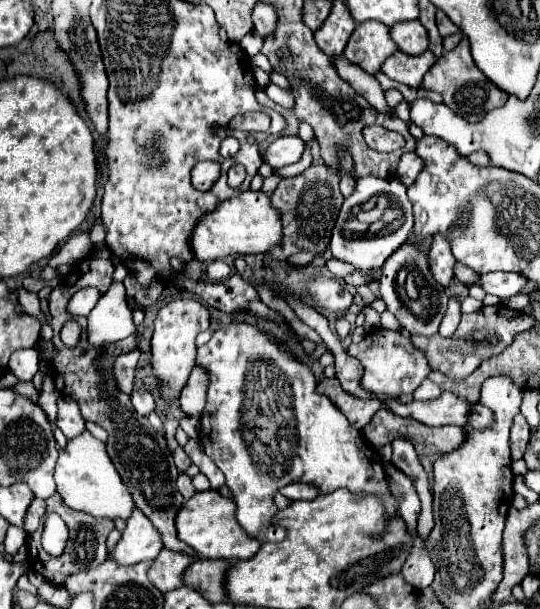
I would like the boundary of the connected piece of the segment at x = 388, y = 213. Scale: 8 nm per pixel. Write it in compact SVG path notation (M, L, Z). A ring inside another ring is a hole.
M357 178L355 190L351 192L349 198L345 198L343 208L339 212L339 218L333 228L333 238L331 238L331 252L337 260L349 262L359 270L371 270L379 268L385 264L385 260L399 248L403 242L407 242L409 234L413 228L413 212L411 212L411 202L407 198L407 188L397 180L397 178ZM375 196L387 196L391 198L391 204L385 208L385 216L379 222L359 222L355 208L361 204L367 204Z

